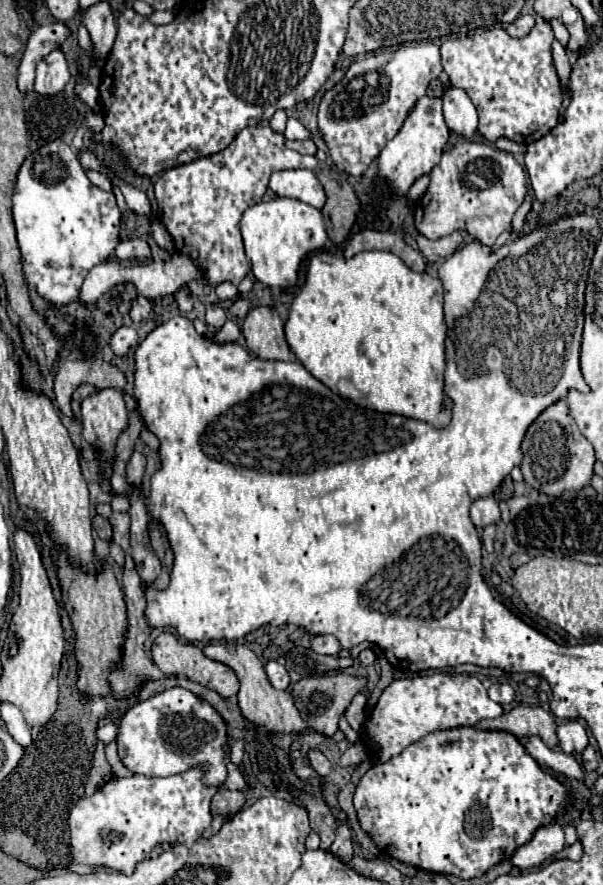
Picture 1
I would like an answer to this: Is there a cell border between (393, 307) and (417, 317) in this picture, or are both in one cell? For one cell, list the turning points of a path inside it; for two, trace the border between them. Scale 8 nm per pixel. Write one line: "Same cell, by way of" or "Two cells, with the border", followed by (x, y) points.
Same cell, by way of (405, 312)

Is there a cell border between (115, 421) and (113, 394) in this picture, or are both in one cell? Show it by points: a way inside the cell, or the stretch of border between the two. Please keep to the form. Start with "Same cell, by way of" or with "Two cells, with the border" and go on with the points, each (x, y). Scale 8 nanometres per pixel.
Same cell, by way of (122, 420)

